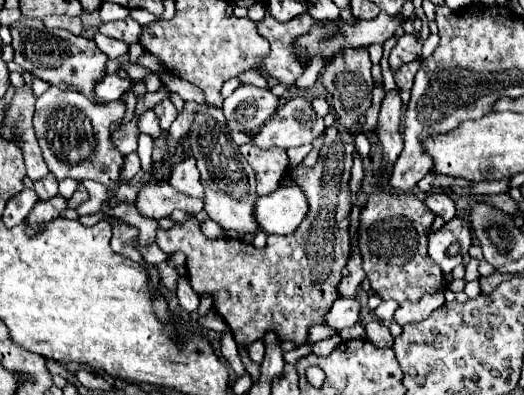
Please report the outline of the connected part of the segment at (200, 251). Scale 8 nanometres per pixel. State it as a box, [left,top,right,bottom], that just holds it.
[157,50,371,378]

